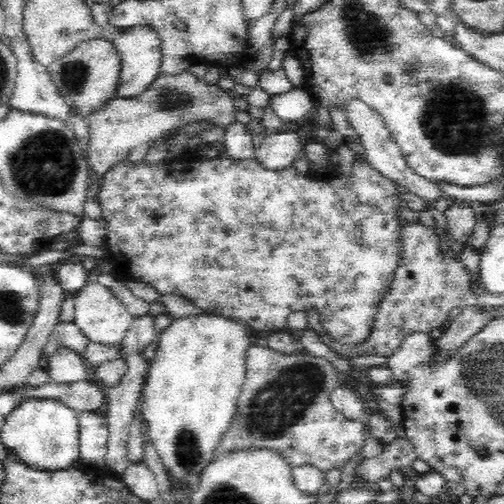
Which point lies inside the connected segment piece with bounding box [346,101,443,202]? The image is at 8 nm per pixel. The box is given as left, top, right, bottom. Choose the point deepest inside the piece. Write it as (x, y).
(382, 153)

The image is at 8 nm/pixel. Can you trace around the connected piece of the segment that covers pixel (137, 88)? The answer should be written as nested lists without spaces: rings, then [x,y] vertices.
[[[111,25],[107,26],[107,39],[110,39],[121,56],[121,90],[119,91],[119,96],[121,98],[134,98],[142,95],[144,90],[148,90],[157,80],[157,75],[162,70],[165,54],[160,49],[160,36],[157,36],[150,26],[132,26],[131,29],[120,29]]]

